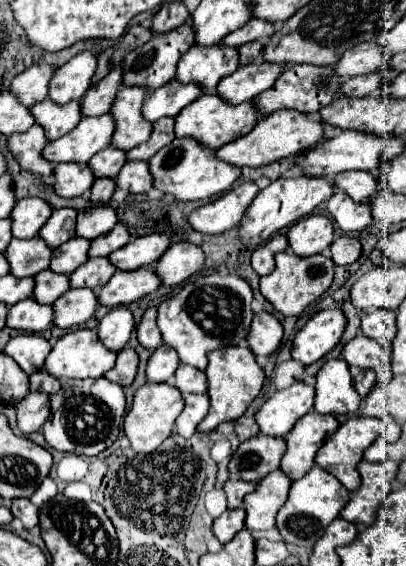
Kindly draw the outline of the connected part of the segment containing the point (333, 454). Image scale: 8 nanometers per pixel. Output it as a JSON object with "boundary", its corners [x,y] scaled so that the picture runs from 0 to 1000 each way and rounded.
{"boundary":[[[874,735],[874,739],[860,739],[855,746],[845,746],[820,770],[805,774],[805,781],[786,792],[781,799],[781,809],[776,816],[815,834],[860,869],[874,869],[874,862],[889,855],[889,845],[884,845],[884,834],[879,834],[879,816],[889,813],[894,806],[894,795],[933,770],[933,739],[894,739],[894,735]]]}

